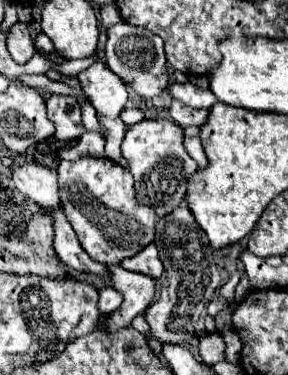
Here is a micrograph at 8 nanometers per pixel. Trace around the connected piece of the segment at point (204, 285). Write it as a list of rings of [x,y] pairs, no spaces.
[[[185,201],[167,217],[157,219],[155,245],[159,249],[159,259],[165,267],[165,277],[161,281],[159,299],[149,307],[145,319],[149,323],[149,335],[159,343],[187,345],[195,337],[203,309],[215,295],[219,287],[219,271],[213,261],[213,249],[207,243],[207,235],[195,223]]]

